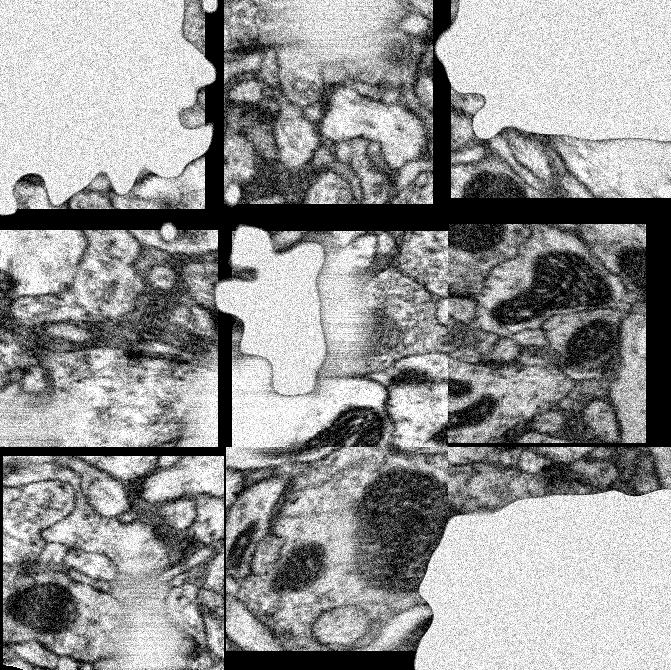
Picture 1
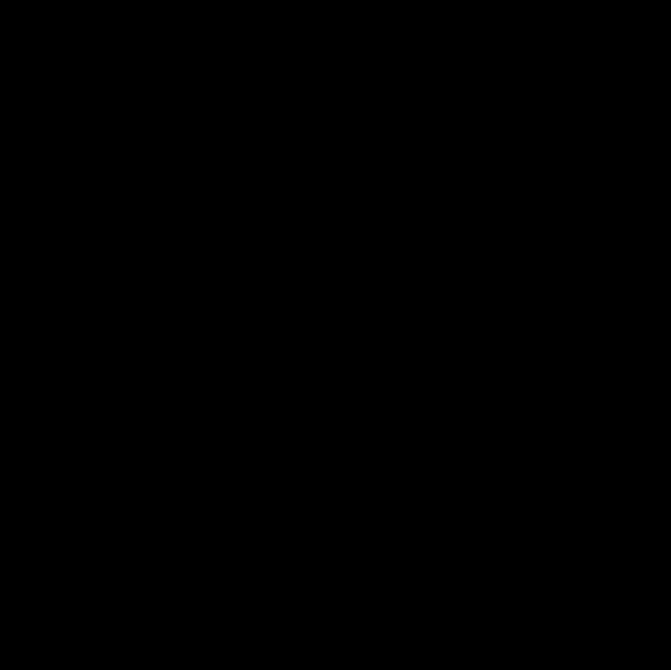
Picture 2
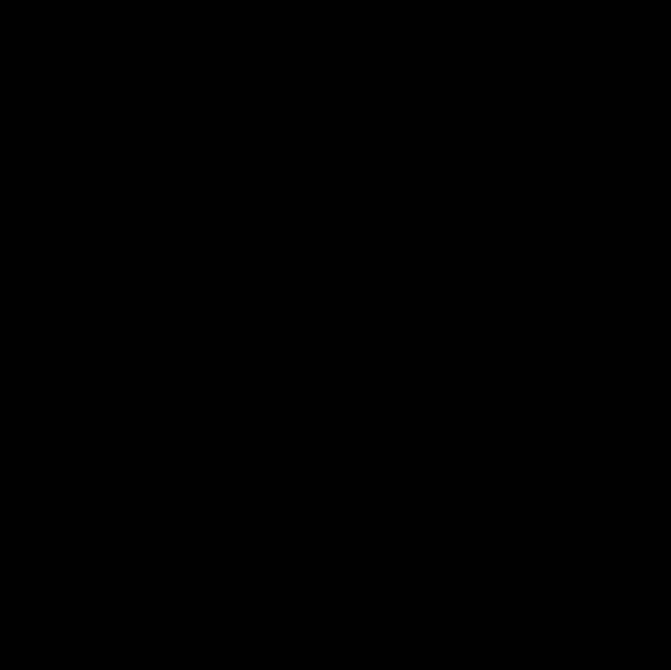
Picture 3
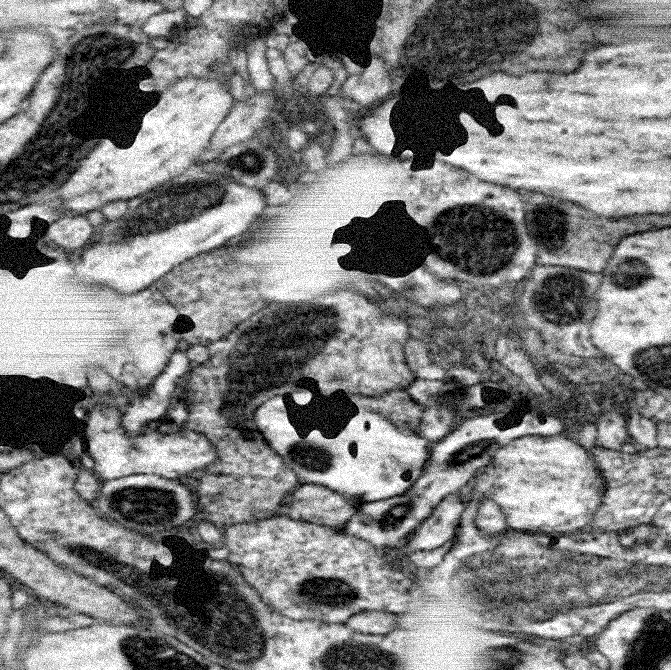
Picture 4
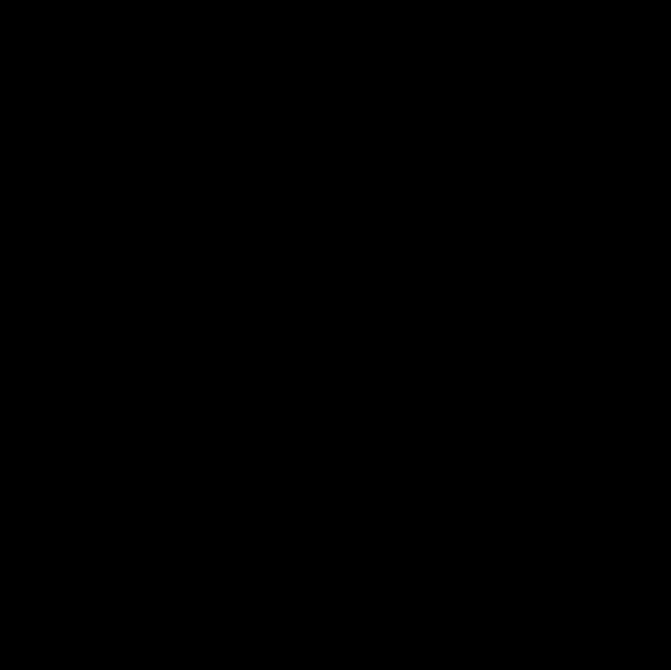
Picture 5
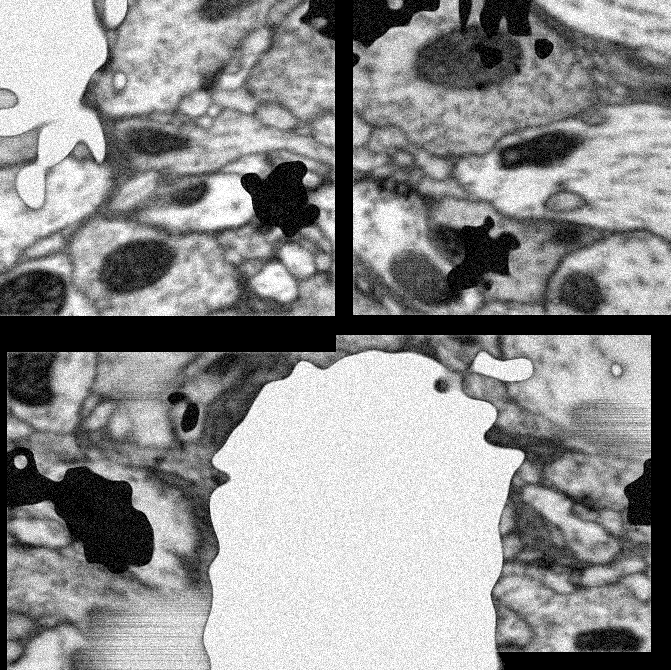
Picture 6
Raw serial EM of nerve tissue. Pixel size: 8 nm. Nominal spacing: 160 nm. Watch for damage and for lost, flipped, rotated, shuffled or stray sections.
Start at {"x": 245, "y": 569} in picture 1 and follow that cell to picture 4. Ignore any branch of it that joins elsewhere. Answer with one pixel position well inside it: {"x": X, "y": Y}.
{"x": 453, "y": 462}

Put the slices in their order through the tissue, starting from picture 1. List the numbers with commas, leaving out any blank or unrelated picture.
1, 6, 4

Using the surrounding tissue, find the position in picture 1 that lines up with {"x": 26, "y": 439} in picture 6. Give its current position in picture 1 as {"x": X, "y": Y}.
{"x": 533, "y": 345}

